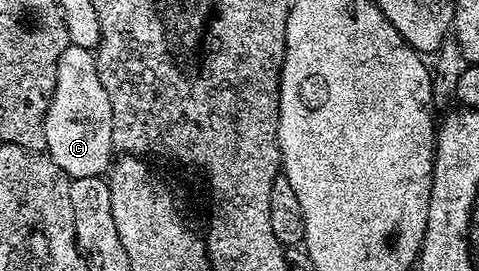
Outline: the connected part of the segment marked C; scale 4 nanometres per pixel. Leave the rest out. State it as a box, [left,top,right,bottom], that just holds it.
[44,44,113,178]

